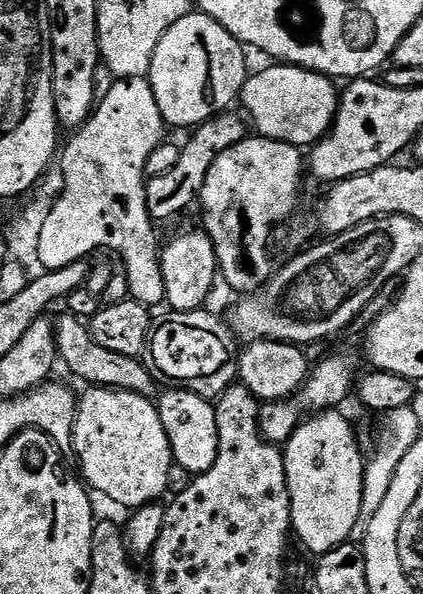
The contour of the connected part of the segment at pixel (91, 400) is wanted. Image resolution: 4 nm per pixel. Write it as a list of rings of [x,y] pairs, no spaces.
[[[90,388],[85,392],[86,395],[78,398],[78,415],[74,421],[72,443],[72,451],[74,450],[79,464],[82,465],[81,477],[85,485],[91,491],[99,490],[118,506],[139,508],[157,503],[161,494],[170,486],[170,473],[175,473],[176,470],[172,448],[168,444],[168,432],[164,432],[157,405],[149,398],[123,390]]]

